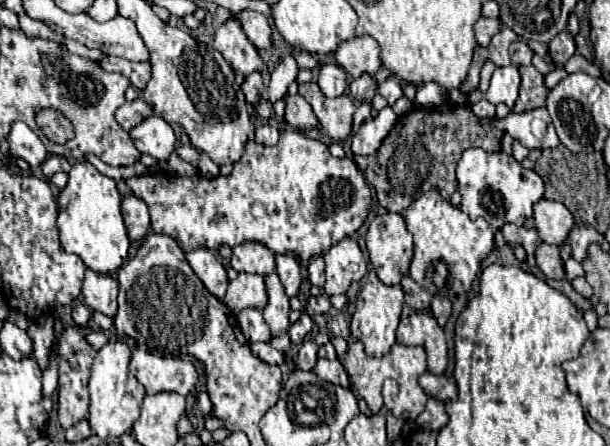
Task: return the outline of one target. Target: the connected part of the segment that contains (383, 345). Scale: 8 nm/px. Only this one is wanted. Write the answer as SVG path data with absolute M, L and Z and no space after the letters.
M369 271L367 279L365 279L365 283L357 295L355 305L357 305L357 309L355 309L353 319L351 319L351 335L365 345L367 355L381 357L395 343L395 329L399 325L401 307L403 307L403 289L401 289L401 285L393 285L393 287L383 285L377 279L375 271Z

